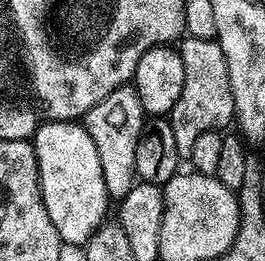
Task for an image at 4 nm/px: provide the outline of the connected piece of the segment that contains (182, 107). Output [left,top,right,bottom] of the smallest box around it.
[170,36,236,158]

